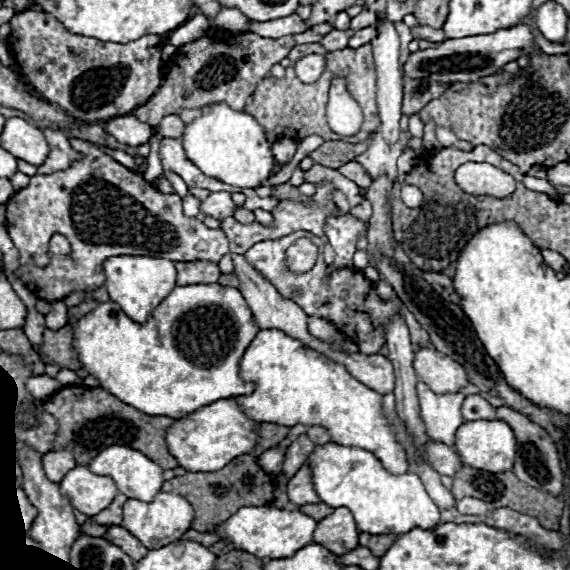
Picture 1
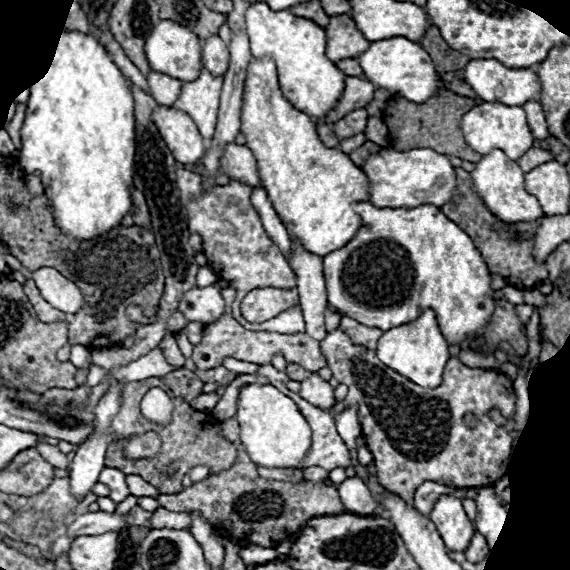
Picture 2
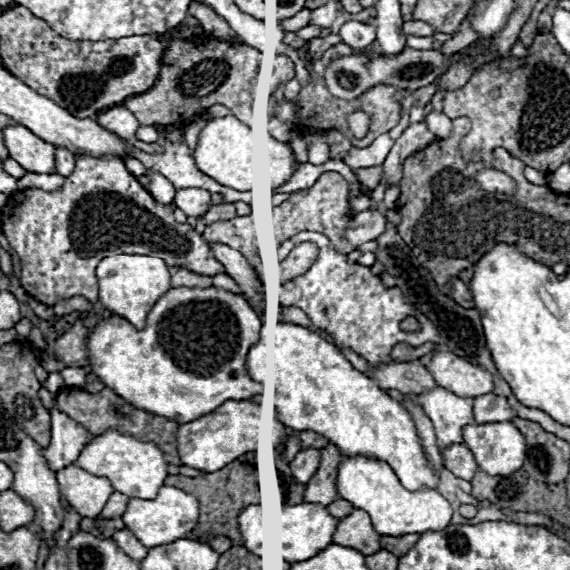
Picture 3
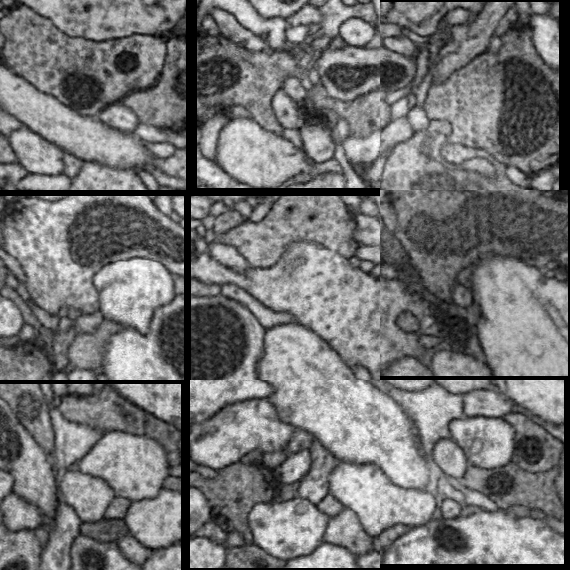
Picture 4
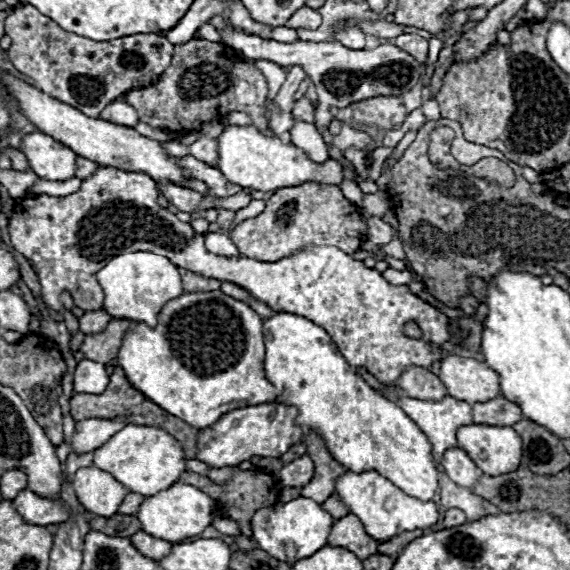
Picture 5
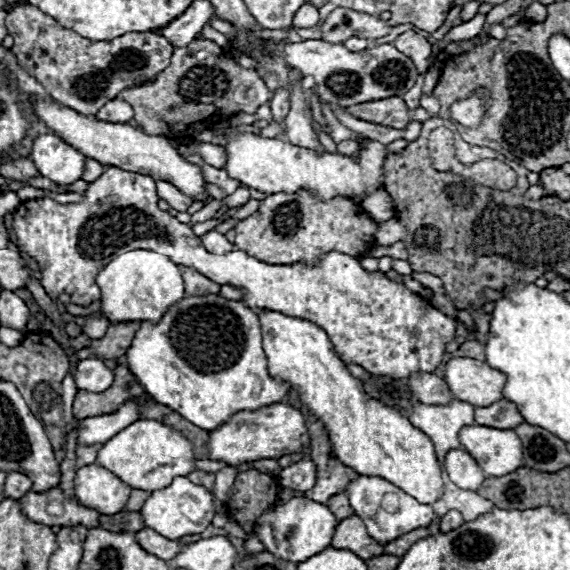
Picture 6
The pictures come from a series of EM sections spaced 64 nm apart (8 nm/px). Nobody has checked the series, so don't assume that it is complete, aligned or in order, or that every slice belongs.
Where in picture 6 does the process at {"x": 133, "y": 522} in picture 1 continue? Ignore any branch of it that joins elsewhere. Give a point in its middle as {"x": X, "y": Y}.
{"x": 185, "y": 509}

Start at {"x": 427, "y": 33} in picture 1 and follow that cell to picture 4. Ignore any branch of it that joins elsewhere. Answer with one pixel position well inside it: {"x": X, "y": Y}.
{"x": 384, "y": 30}

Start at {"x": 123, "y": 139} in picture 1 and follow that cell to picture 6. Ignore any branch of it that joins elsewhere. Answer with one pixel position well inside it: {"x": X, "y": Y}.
{"x": 117, "y": 112}

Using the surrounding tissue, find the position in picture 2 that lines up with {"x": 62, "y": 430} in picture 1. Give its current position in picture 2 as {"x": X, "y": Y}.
{"x": 549, "y": 253}

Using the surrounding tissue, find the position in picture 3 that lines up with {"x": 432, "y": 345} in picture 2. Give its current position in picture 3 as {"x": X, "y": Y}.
{"x": 119, "y": 296}

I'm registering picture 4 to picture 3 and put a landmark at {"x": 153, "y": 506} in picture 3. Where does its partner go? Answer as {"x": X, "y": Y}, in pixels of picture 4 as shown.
{"x": 149, "y": 510}

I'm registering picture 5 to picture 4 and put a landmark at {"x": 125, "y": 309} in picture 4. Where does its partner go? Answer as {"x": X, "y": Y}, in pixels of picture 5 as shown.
{"x": 131, "y": 304}

